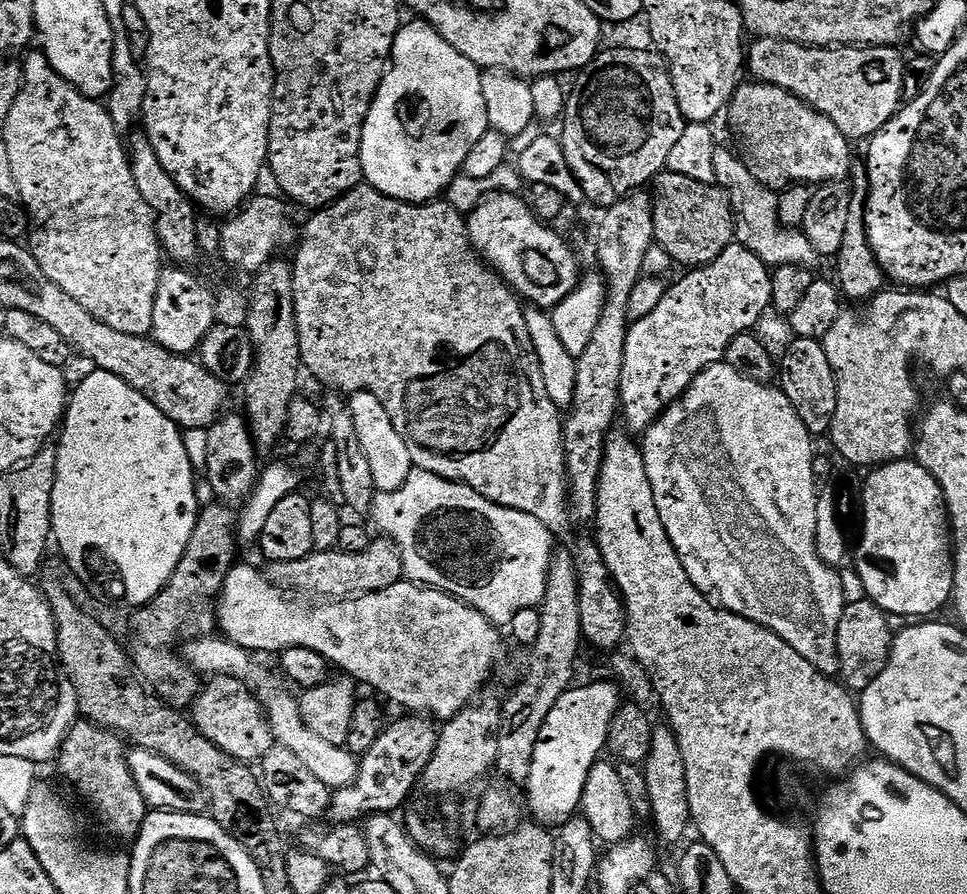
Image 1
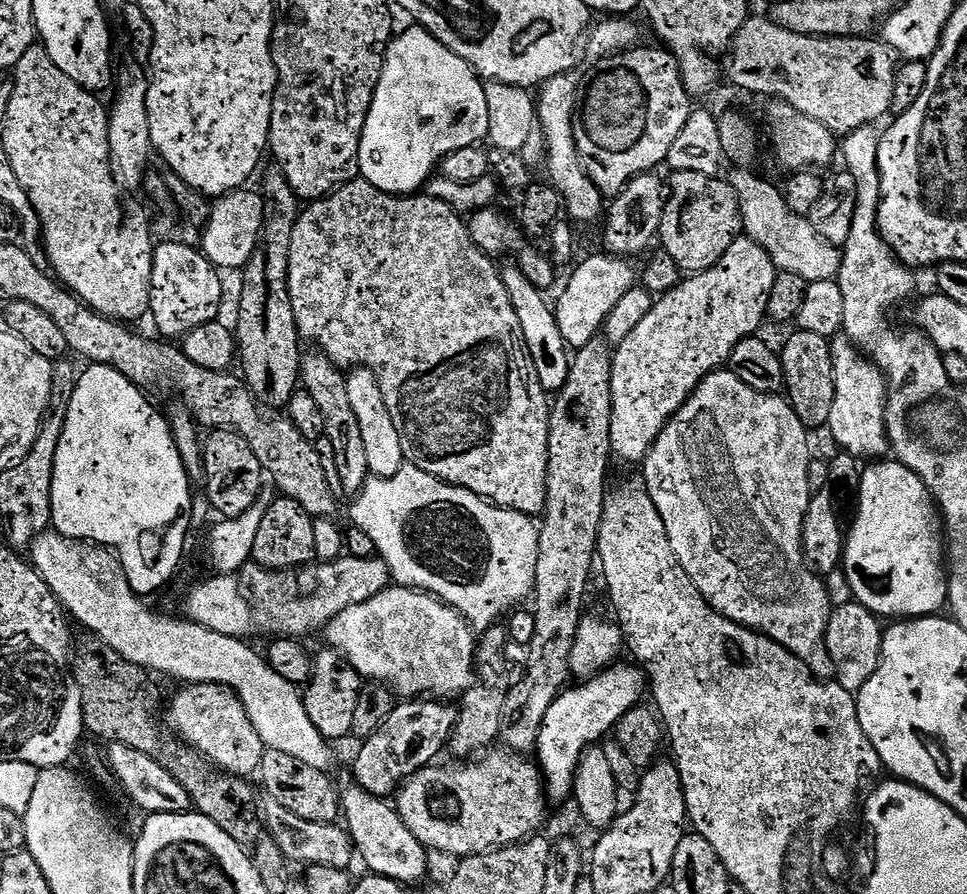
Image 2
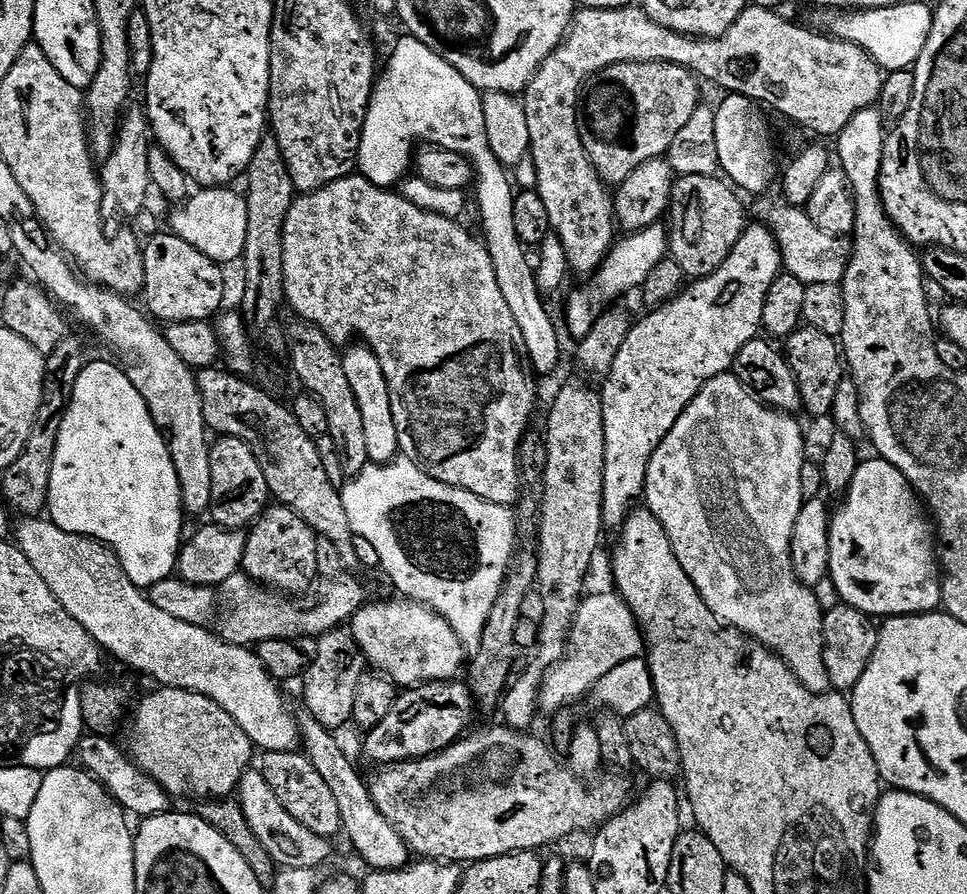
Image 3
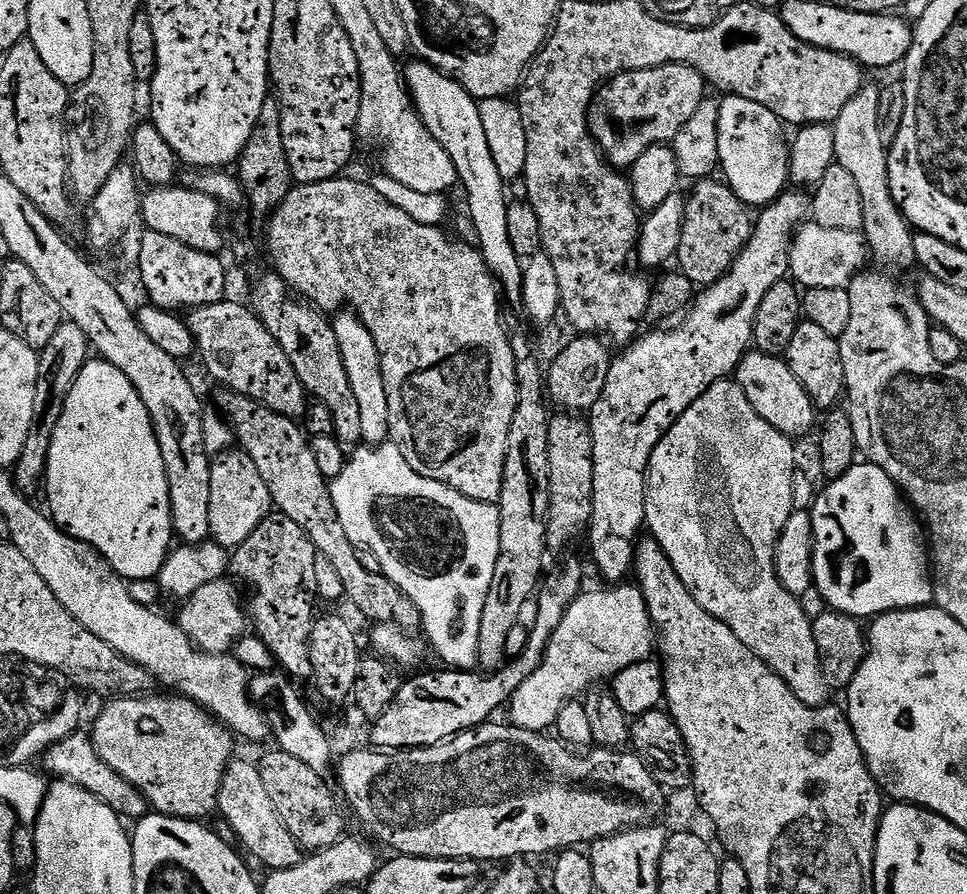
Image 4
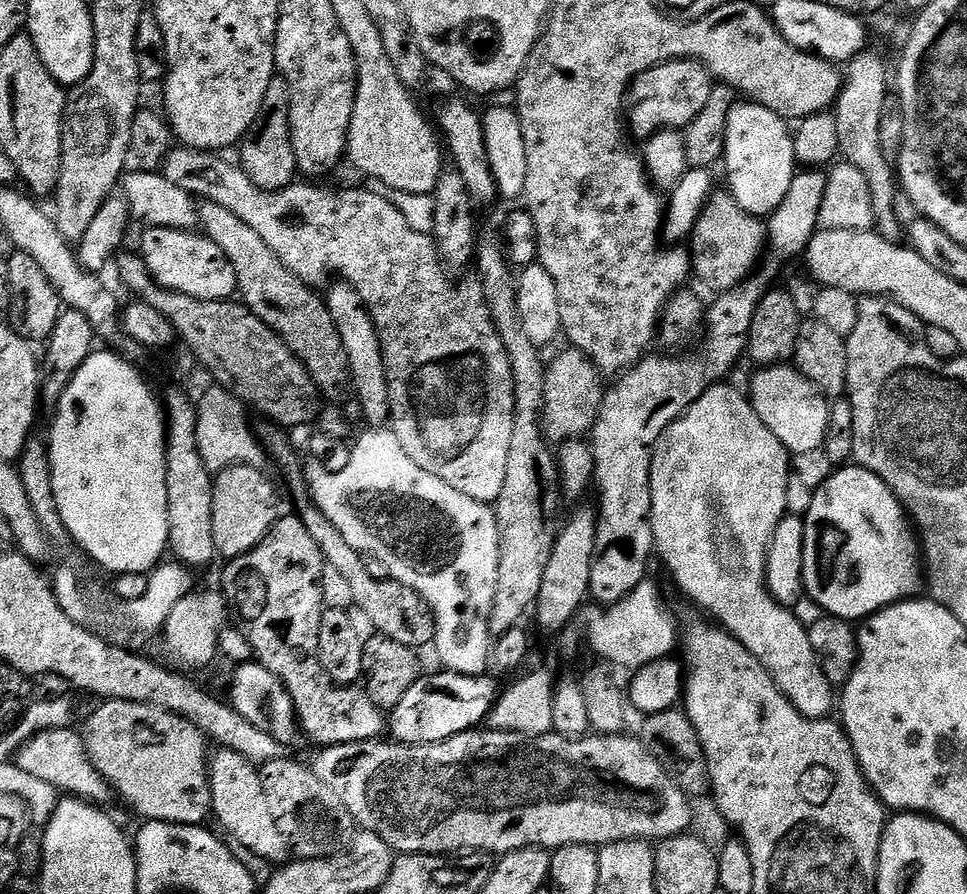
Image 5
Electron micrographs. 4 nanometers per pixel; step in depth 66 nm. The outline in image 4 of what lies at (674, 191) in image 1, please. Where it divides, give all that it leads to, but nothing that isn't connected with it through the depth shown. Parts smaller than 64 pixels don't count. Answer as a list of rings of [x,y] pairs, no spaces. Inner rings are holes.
[[[705,178],[693,183],[692,193],[687,193],[684,202],[682,238],[676,251],[676,260],[679,271],[684,272],[686,278],[690,278],[690,282],[697,286],[718,282],[727,274],[746,246],[754,223],[749,205],[741,202],[727,183],[717,180]]]

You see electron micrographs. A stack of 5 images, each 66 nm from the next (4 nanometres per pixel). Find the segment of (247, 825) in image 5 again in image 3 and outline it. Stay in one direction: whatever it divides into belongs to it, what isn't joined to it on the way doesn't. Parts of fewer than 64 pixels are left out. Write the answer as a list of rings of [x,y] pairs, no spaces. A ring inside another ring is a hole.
[[[249,770],[244,773],[238,789],[238,803],[250,830],[254,832],[254,838],[261,843],[261,846],[266,850],[266,854],[270,854],[272,861],[281,869],[319,869],[321,867],[320,864],[326,863],[331,858],[332,848],[328,845],[331,844],[329,837],[314,834],[312,830],[306,830],[306,826],[302,826],[302,822],[290,818],[286,806],[282,806],[282,802],[278,802],[278,798],[272,793],[270,786],[266,782],[266,778],[259,770]]]

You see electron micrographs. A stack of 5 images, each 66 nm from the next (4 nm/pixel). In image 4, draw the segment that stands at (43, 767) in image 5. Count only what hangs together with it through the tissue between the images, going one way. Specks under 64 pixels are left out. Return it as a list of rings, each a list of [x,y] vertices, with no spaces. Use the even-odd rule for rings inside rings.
[[[77,730],[53,748],[48,749],[42,757],[42,763],[53,772],[51,774],[53,777],[74,782],[82,786],[82,790],[90,790],[94,798],[106,802],[106,806],[110,806],[110,810],[114,810],[125,821],[135,822],[140,817],[149,815],[148,802],[142,793],[134,786],[130,786],[130,782],[123,780],[117,772],[110,770],[110,766],[106,766],[106,762],[96,753],[92,737],[87,731]]]

